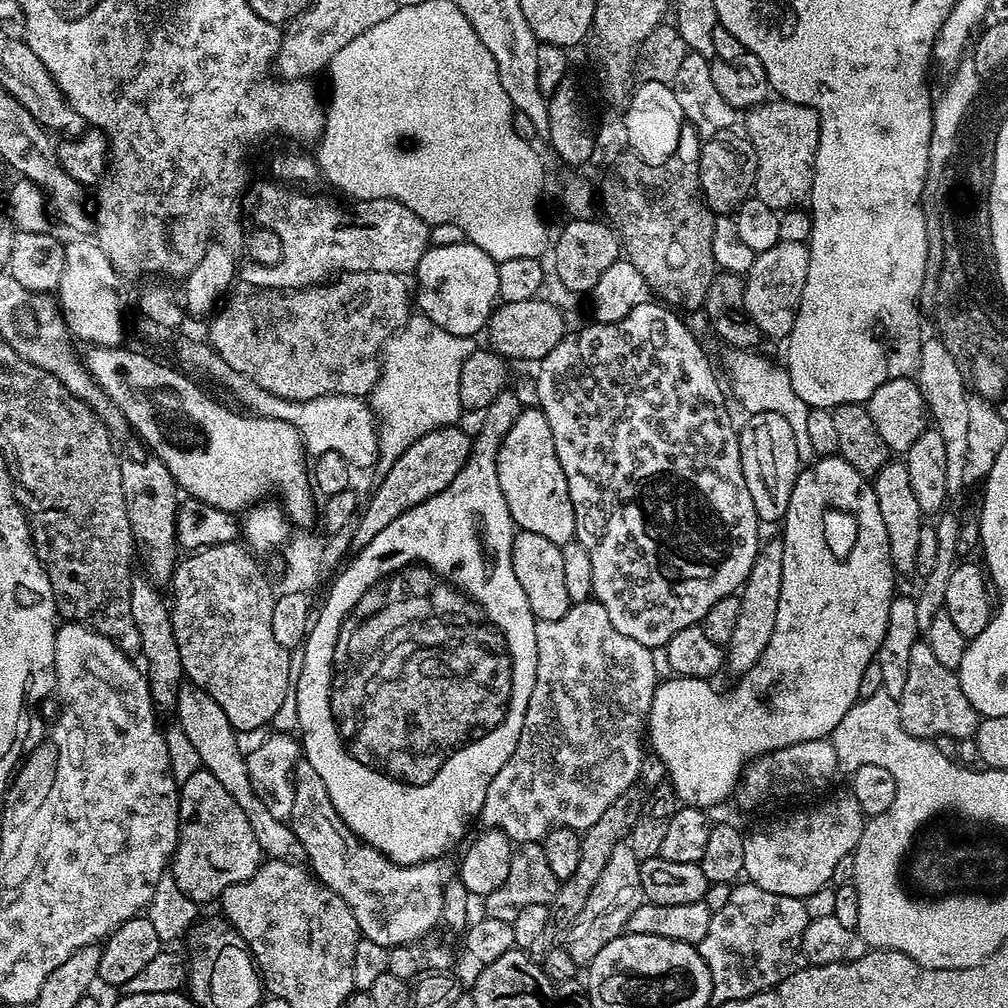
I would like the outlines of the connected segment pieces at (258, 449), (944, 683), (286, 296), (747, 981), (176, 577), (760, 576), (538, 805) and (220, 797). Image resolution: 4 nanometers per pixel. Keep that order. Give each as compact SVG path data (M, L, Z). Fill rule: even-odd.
M179 369L172 373L170 392L182 400L185 414L202 432L202 446L178 448L164 439L160 424L146 400L141 401L140 413L129 416L125 423L140 436L156 459L167 466L183 493L218 510L236 514L236 511L244 507L247 509L258 500L260 488L271 485L278 490L282 498L281 507L293 525L308 526L314 516L316 520L310 478L309 475L307 478L304 466L306 454L301 436L294 426L280 419L257 418L249 414L240 416L208 397Z
M918 642L914 650L910 650L906 686L902 686L898 707L902 726L919 740L932 740L936 735L949 735L964 742L976 735L976 728L982 719L974 706L970 706L966 694L962 694L959 675L953 669L942 666L942 662L934 658L934 653L926 642Z
M345 272L327 282L313 284L311 287L281 291L279 294L273 295L276 297L265 306L264 312L256 313L254 309L247 308L244 304L232 304L229 308L222 309L220 313L217 311L208 320L213 319L208 324L208 338L206 340L231 369L238 370L239 375L244 375L246 379L252 380L263 390L268 390L270 394L277 395L282 400L302 401L322 398L324 395L350 395L364 398L371 393L380 377L382 349L407 324L410 317L408 288L400 280L403 279L393 272Z
M751 882L737 883L726 906L712 914L710 930L698 946L700 957L710 970L712 1004L719 1006L722 1002L745 1000L759 992L777 988L786 978L790 978L797 970L805 967L802 938L806 934L808 922L806 906L801 897L770 894L770 890L762 890L762 886Z
M217 543L189 555L189 560L181 559L170 581L170 611L185 677L222 706L237 732L249 732L271 725L287 688L294 684L294 660L292 664L293 653L278 646L274 630L270 630L276 601L273 585L268 585L263 570L256 565L257 557L238 543Z
M776 538L763 545L754 558L754 566L748 572L740 598L738 622L734 625L734 635L726 645L726 664L736 674L743 674L756 665L762 658L762 650L766 650L766 642L770 642L770 634L774 634L774 618L778 618L778 598L782 594L782 554L783 539Z
M595 598L581 604L573 604L568 612L562 614L562 618L557 620L537 620L536 641L538 642L538 670L536 671L534 690L530 694L530 702L526 706L522 734L518 738L514 754L510 754L510 758L504 763L502 770L498 770L498 774L494 774L488 787L484 808L478 817L479 823L484 823L485 829L505 832L509 840L517 845L543 841L547 832L561 826L577 830L585 830L594 826L605 813L606 808L640 780L638 778L640 767L644 764L644 748L646 752L646 721L658 683L656 660L652 657L655 656L653 649L642 646L642 642L634 642L634 638L626 638L626 634L614 630L614 622L610 622L610 614L606 614L606 606L602 606Z
M206 770L192 772L180 790L180 841L170 861L170 871L178 887L190 899L215 901L230 886L248 880L262 863L262 853L242 814L242 806Z

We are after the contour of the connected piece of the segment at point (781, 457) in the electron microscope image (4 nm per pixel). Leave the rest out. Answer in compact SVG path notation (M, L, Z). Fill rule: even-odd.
M754 412L747 417L744 428L739 429L740 457L744 467L744 477L747 478L746 490L754 494L765 492L772 500L756 501L756 512L761 521L783 521L790 494L796 485L796 478L802 471L802 465L798 458L798 446L794 442L794 434L790 431L790 425L782 414L770 414L769 412Z

